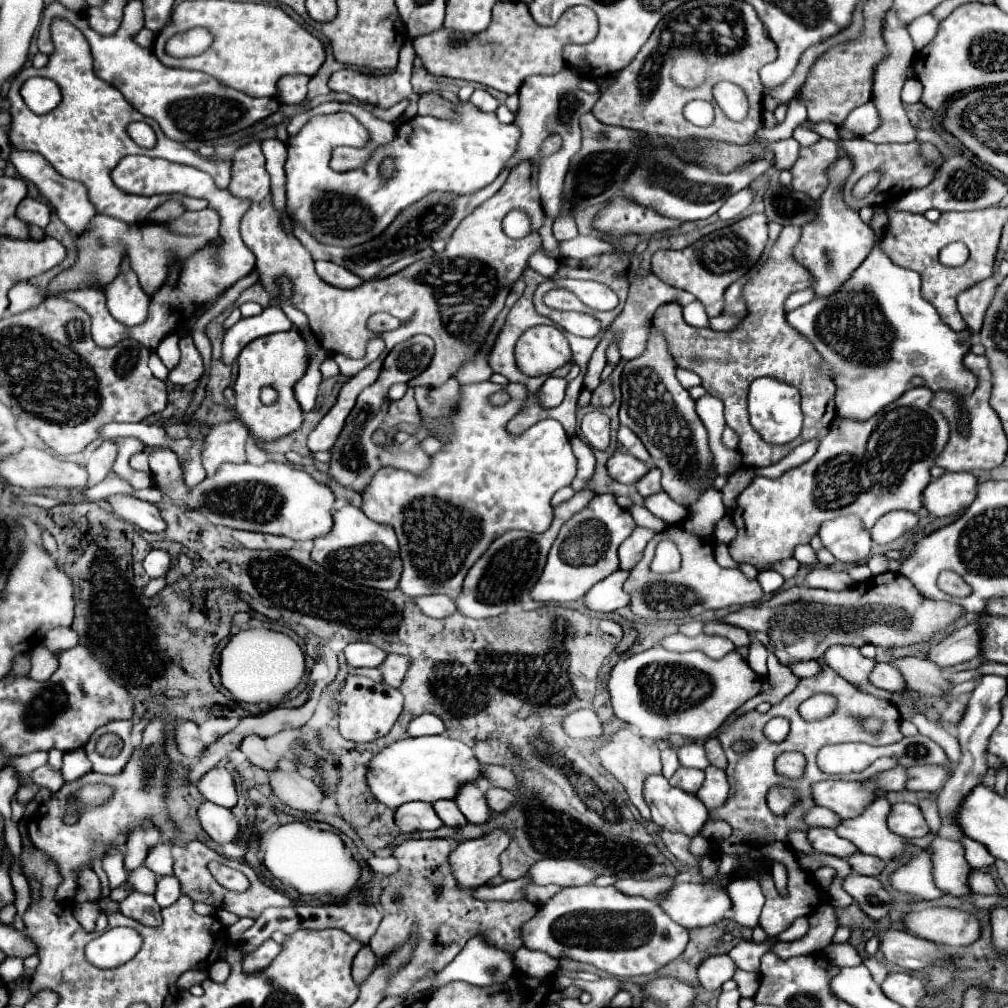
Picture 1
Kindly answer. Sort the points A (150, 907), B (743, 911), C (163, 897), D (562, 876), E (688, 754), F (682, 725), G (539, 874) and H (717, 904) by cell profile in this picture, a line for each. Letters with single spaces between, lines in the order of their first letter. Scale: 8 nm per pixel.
A
B
C
D G
E
F
H

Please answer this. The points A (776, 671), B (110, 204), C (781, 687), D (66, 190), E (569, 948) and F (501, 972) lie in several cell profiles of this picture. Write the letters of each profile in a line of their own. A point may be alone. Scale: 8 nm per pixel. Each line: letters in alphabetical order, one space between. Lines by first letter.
A C
B
D
E
F

